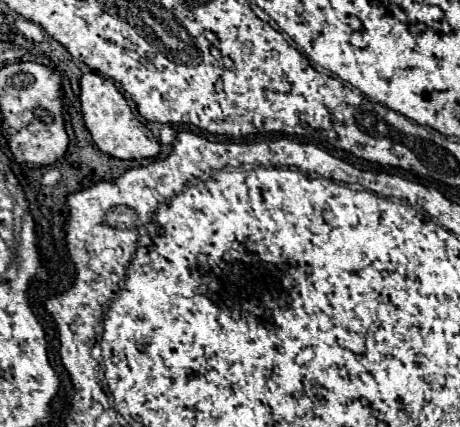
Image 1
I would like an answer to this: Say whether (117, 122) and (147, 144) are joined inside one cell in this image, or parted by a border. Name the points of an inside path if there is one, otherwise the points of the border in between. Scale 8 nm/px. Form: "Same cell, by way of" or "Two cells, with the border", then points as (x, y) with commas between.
Same cell, by way of (128, 143)

